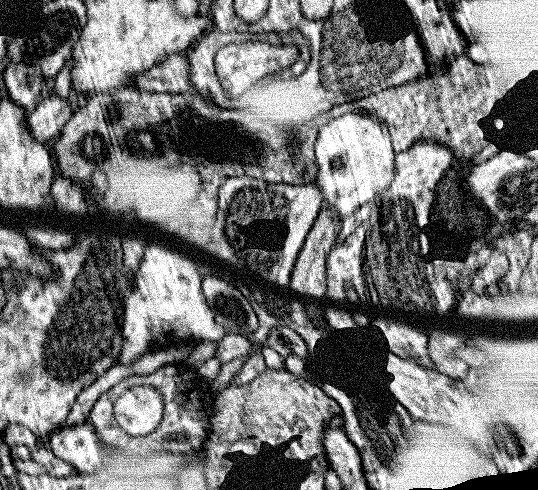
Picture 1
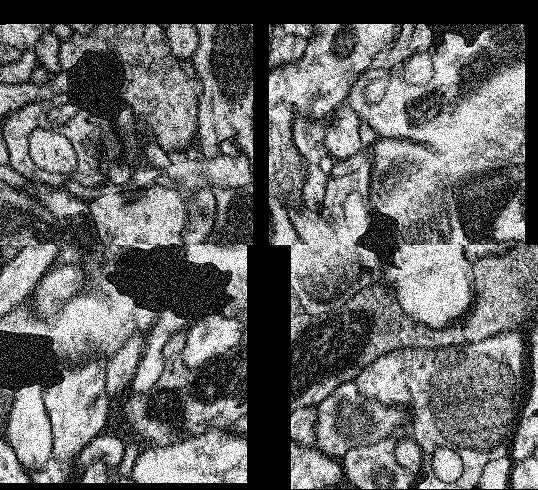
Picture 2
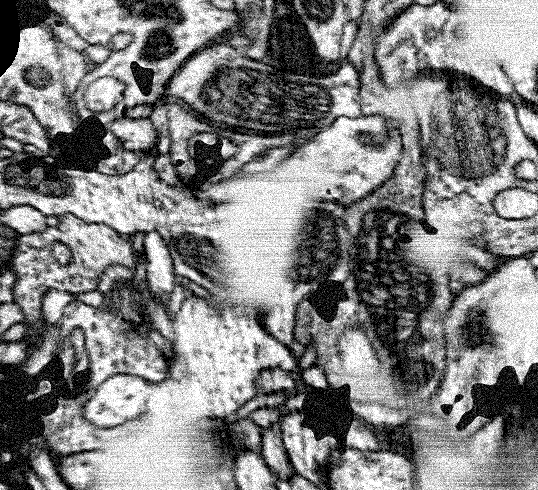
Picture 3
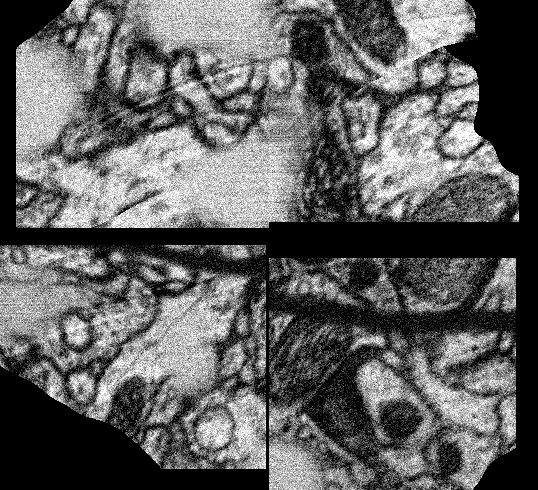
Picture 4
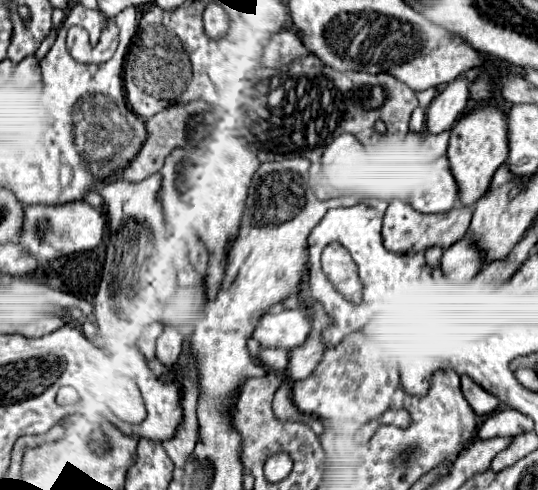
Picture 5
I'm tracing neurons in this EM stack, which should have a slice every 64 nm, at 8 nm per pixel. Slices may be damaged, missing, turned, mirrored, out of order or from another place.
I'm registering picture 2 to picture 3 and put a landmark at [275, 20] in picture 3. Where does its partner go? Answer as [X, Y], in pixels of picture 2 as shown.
[495, 165]

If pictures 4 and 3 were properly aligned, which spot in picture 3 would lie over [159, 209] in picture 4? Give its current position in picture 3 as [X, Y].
[213, 346]

